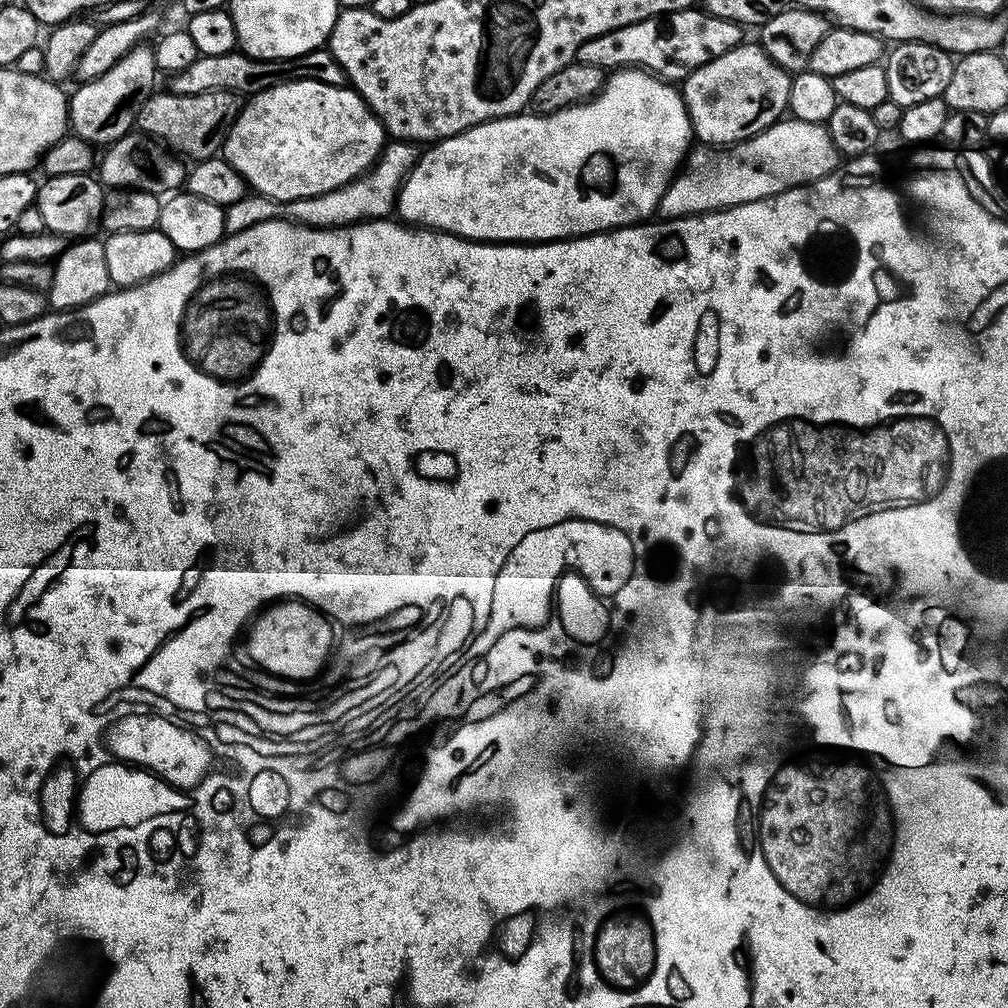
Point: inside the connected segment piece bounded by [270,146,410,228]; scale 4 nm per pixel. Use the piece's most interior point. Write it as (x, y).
(369, 197)

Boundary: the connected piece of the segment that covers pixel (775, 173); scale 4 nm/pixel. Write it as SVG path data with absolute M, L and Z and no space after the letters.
M781 118L757 136L749 140L717 150L712 146L700 146L689 151L686 163L672 178L672 183L660 199L659 215L664 218L698 216L701 212L719 212L722 208L733 208L735 204L745 204L755 200L766 200L777 196L788 188L799 188L801 184L811 184L829 175L838 161L836 147L828 136L824 124L811 124L795 118Z

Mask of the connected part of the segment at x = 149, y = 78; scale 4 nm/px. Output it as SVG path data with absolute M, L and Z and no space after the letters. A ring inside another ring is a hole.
M140 43L129 50L116 65L111 66L108 72L85 79L81 83L84 85L76 93L71 93L68 102L68 122L71 131L93 146L99 146L99 144L112 146L116 141L125 139L129 135L128 131L134 128L134 121L137 119L140 108L147 102L149 96L153 95L155 88L152 87L156 84L156 76L158 77L158 69L155 51L147 43Z

